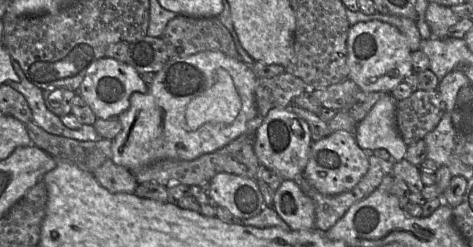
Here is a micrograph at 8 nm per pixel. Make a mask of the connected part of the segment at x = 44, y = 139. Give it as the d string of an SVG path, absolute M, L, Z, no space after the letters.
M32 121L25 126L32 145L41 148L56 161L69 162L93 174L104 162L112 159L112 140L79 141L50 134Z

